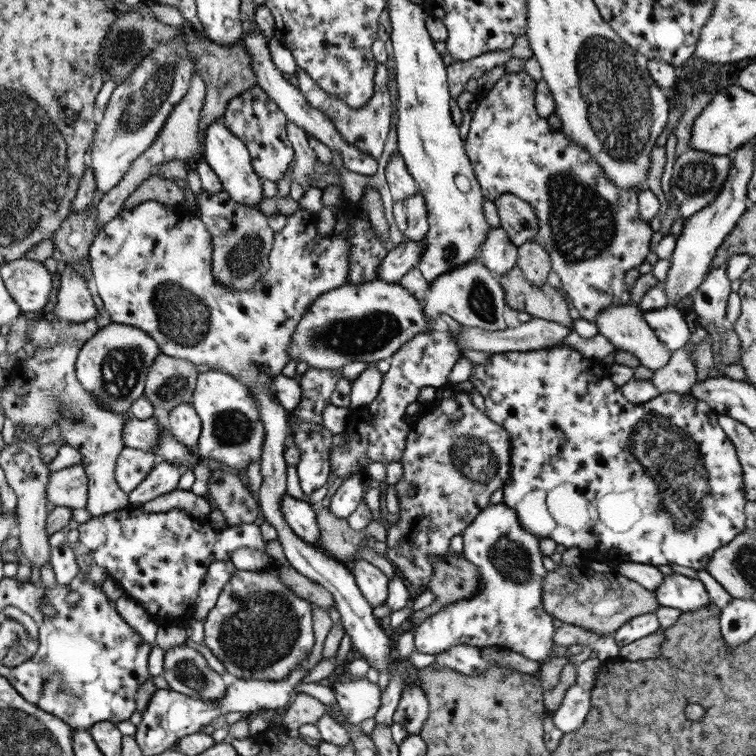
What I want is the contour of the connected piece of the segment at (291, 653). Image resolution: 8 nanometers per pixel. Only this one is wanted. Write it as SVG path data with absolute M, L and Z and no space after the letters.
M268 567L260 571L238 569L226 582L217 603L205 618L203 643L222 662L226 671L237 679L281 682L289 678L292 670L302 666L314 648L314 606L296 595L290 587L284 586L278 568Z

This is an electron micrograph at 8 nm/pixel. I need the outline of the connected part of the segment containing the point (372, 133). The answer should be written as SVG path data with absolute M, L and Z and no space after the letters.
M379 64L374 78L374 96L362 106L362 108L350 108L343 100L324 92L306 72L303 72L299 67L296 71L298 79L298 88L302 91L308 104L312 108L323 112L340 132L342 138L350 144L354 144L354 148L370 154L374 158L382 156L384 152L384 143L388 138L388 132L392 129L392 101L390 101L390 92L388 91L389 73L386 66Z

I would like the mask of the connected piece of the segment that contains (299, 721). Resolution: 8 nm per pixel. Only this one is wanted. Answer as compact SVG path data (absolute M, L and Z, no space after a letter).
M306 693L296 694L296 699L290 704L284 714L283 726L288 728L291 737L299 737L300 726L316 724L318 718L327 714L326 705L322 701Z

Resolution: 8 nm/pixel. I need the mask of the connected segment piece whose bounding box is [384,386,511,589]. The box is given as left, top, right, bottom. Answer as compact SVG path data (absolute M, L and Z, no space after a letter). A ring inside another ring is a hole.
M452 386L452 396L448 399L434 399L430 407L423 405L420 412L416 415L413 415L412 423L410 423L410 433L406 440L406 447L400 462L404 468L404 474L400 481L396 485L396 494L399 500L400 511L392 520L386 524L386 529L388 533L388 541L386 542L388 548L385 553L385 558L394 565L394 568L398 573L405 578L406 581L416 584L423 589L428 586L428 581L432 577L432 559L435 556L443 556L446 553L449 553L451 550L451 540L452 537L462 534L463 530L480 514L480 511L486 506L490 505L490 496L491 494L503 488L507 477L509 476L509 462L510 462L510 442L509 435L504 431L502 426L495 424L486 416L485 413L482 413L474 404L471 402L470 394L456 391ZM412 488L416 488L416 493L410 495Z

